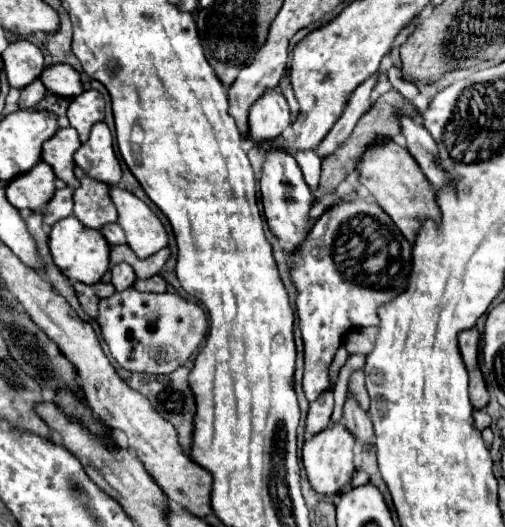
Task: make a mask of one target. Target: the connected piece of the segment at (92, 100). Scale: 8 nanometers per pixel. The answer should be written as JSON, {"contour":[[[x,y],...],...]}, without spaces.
{"contour":[[[86,90],[80,96],[70,100],[68,106],[68,120],[80,134],[80,140],[86,142],[90,136],[90,128],[104,118],[104,100],[100,92]]]}

